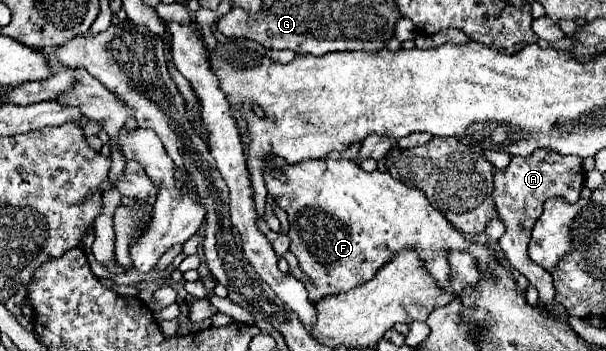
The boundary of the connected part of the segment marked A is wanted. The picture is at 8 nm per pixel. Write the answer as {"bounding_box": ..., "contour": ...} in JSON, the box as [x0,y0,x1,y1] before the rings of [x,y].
{"bounding_box":[493,149,585,313],"contour":[[[539,149],[533,151],[531,157],[513,157],[511,163],[499,171],[493,171],[493,181],[495,181],[495,189],[493,189],[493,201],[495,201],[495,209],[497,209],[497,217],[503,221],[505,225],[505,235],[499,239],[499,247],[505,253],[505,257],[509,259],[511,267],[517,269],[521,275],[525,275],[529,279],[531,285],[535,285],[535,289],[539,291],[539,299],[543,301],[545,307],[551,309],[551,313],[557,307],[555,301],[555,287],[553,287],[553,277],[549,273],[545,273],[545,269],[541,269],[537,263],[529,261],[527,255],[527,243],[531,239],[531,229],[537,221],[537,217],[543,211],[543,205],[547,199],[563,199],[567,203],[577,201],[583,189],[583,181],[585,181],[585,171],[581,167],[579,157],[565,157],[547,149]]]}

